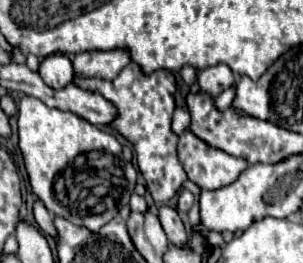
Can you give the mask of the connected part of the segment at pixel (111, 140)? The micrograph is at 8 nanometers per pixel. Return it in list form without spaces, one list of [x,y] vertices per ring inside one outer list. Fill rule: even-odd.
[[[24,96],[18,104],[18,134],[20,134],[20,150],[22,150],[22,156],[24,156],[24,164],[26,164],[26,170],[28,170],[32,190],[36,192],[36,196],[46,204],[46,208],[52,214],[60,214],[62,218],[68,218],[72,224],[86,226],[88,230],[96,232],[96,230],[100,230],[100,226],[104,226],[106,222],[110,222],[118,214],[120,206],[128,204],[128,200],[134,192],[134,184],[136,184],[136,170],[130,162],[122,160],[122,144],[110,132],[100,130],[98,126],[94,126],[88,120],[76,116],[74,112],[48,108],[38,98]],[[92,150],[104,150],[104,152],[110,152],[112,156],[120,158],[122,176],[124,176],[122,184],[126,182],[126,194],[112,194],[112,200],[76,202],[76,200],[68,198],[66,190],[54,190],[60,172],[64,172],[66,166],[78,154],[86,154],[86,152],[92,152]]]

